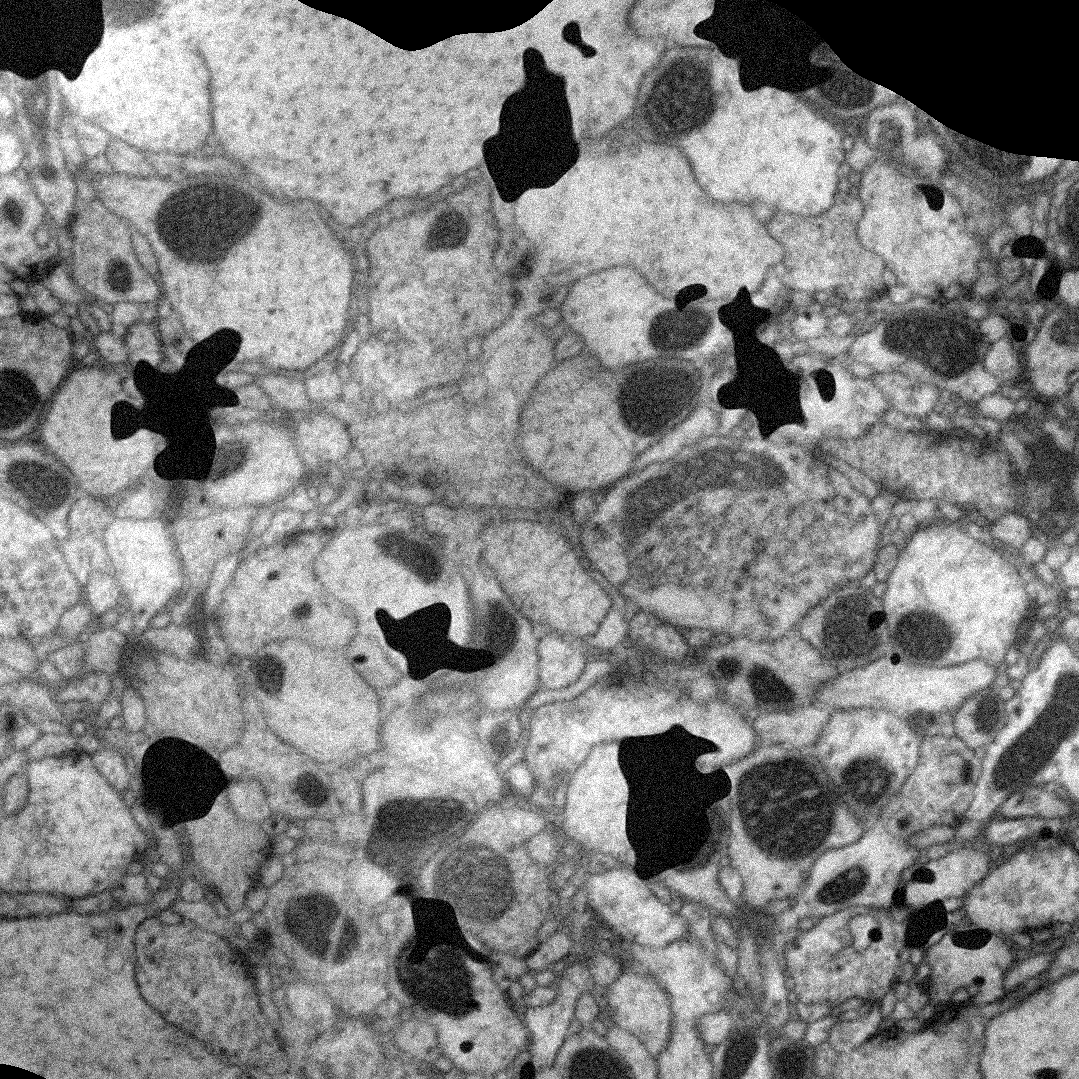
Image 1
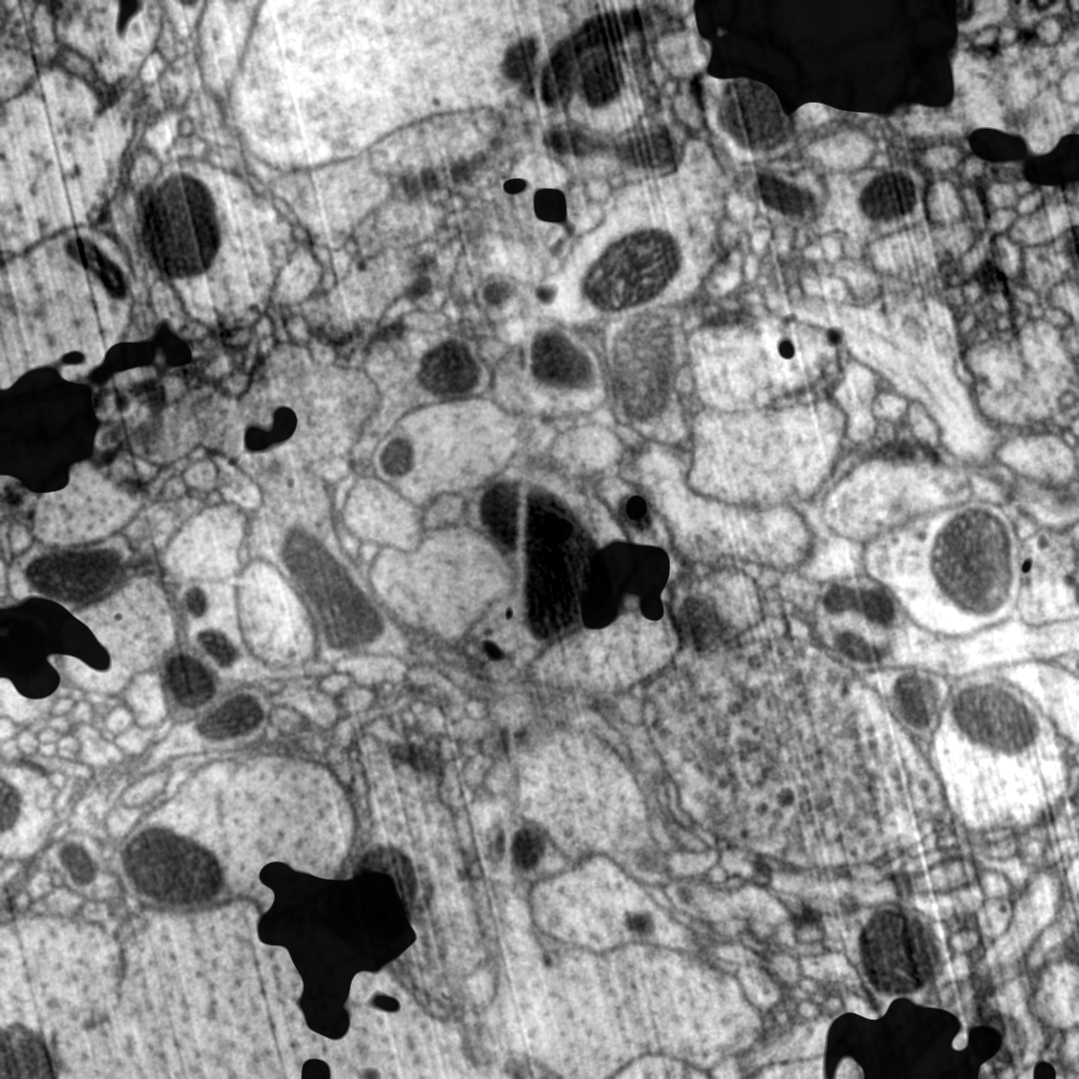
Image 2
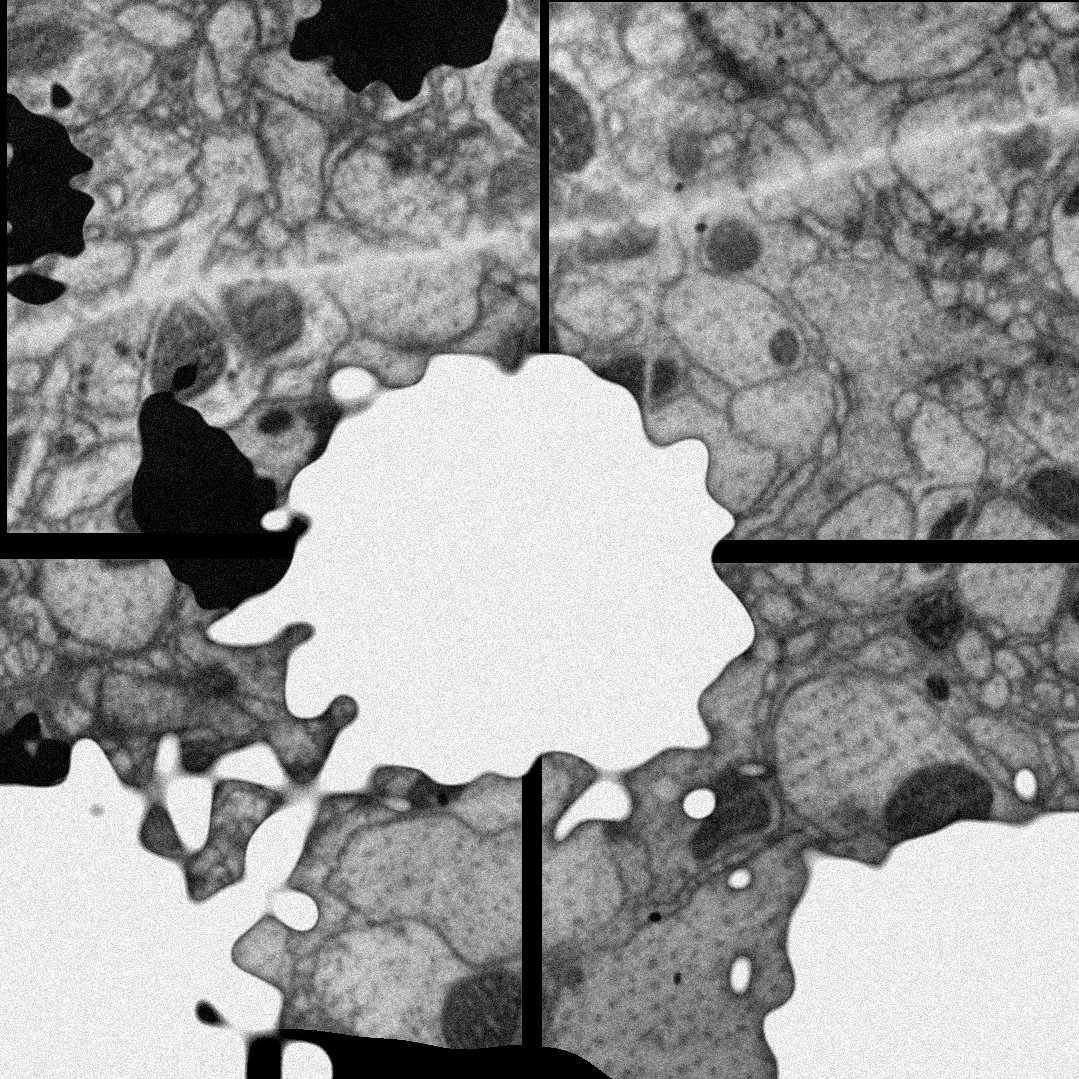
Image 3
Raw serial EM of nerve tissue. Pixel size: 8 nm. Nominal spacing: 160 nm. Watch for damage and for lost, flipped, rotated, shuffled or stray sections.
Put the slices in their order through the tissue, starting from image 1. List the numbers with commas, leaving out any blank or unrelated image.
1, 3, 2

